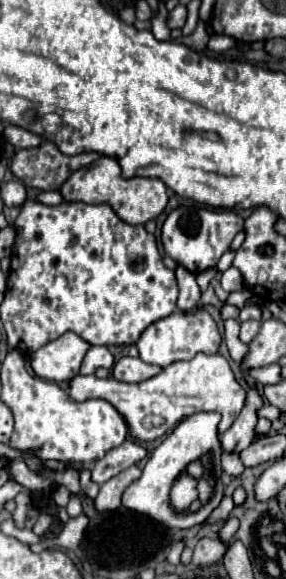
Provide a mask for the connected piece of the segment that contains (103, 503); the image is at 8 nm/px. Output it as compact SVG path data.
M131 466L127 470L123 470L121 474L117 474L115 478L107 480L105 484L101 484L99 494L95 498L95 508L97 512L109 512L109 510L117 510L121 506L121 496L125 492L125 488L135 482L141 476L141 470L137 466Z

